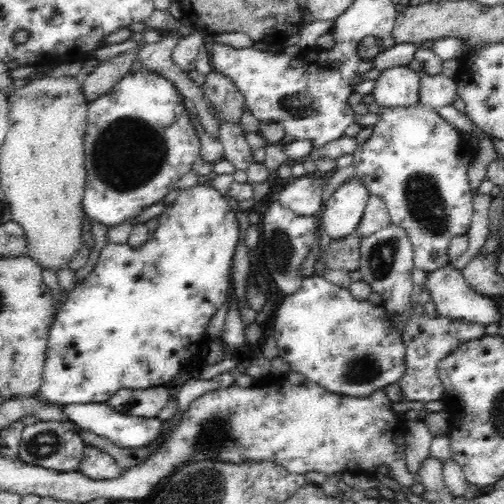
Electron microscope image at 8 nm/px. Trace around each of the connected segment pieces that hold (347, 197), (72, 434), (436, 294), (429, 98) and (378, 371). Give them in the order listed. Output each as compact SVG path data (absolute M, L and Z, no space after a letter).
M356 178L338 186L323 204L322 226L326 233L333 240L342 240L354 232L370 197L370 192Z
M38 421L23 428L18 459L24 463L41 466L58 472L76 471L81 461L84 439L77 434L78 426L68 422Z
M446 264L438 270L426 271L426 284L424 287L430 291L432 301L437 307L437 314L452 320L463 320L468 324L481 324L488 326L502 320L499 300L489 296L482 296L472 290L463 278L460 269L454 269L451 264Z
M420 72L419 103L424 108L436 109L453 106L457 93L457 79L443 73L430 75Z
M312 274L310 277L305 277L300 284L300 288L284 298L283 302L276 310L276 314L273 319L273 336L277 343L278 356L285 360L292 371L301 372L305 376L305 380L319 384L321 388L328 390L334 394L340 396L358 396L359 398L370 397L376 390L382 390L389 386L393 382L398 382L400 377L405 371L405 352L406 345L404 344L402 335L395 331L395 328L389 321L387 310L384 306L378 306L376 304L370 304L367 300L356 300L351 294L348 288L338 287L332 282L324 279L320 275Z

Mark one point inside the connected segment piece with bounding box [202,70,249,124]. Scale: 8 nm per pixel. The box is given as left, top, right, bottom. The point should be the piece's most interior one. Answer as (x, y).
(220, 91)

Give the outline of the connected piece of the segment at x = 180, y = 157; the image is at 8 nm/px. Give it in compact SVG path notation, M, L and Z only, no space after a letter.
M139 70L134 73L128 73L124 78L121 78L110 92L104 93L102 96L91 100L87 106L87 128L85 131L85 163L88 174L86 180L86 191L82 198L82 209L86 213L87 218L96 220L106 226L113 227L121 222L134 219L138 214L157 202L162 201L170 191L178 188L178 182L185 174L192 171L194 163L200 158L201 143L197 132L198 124L190 117L189 112L184 106L184 97L176 88L176 85L165 79L164 76L148 71Z

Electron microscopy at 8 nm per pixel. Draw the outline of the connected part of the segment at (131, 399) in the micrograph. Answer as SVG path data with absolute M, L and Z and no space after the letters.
M158 386L146 390L122 388L107 403L118 413L140 418L154 418L171 397L168 388Z

